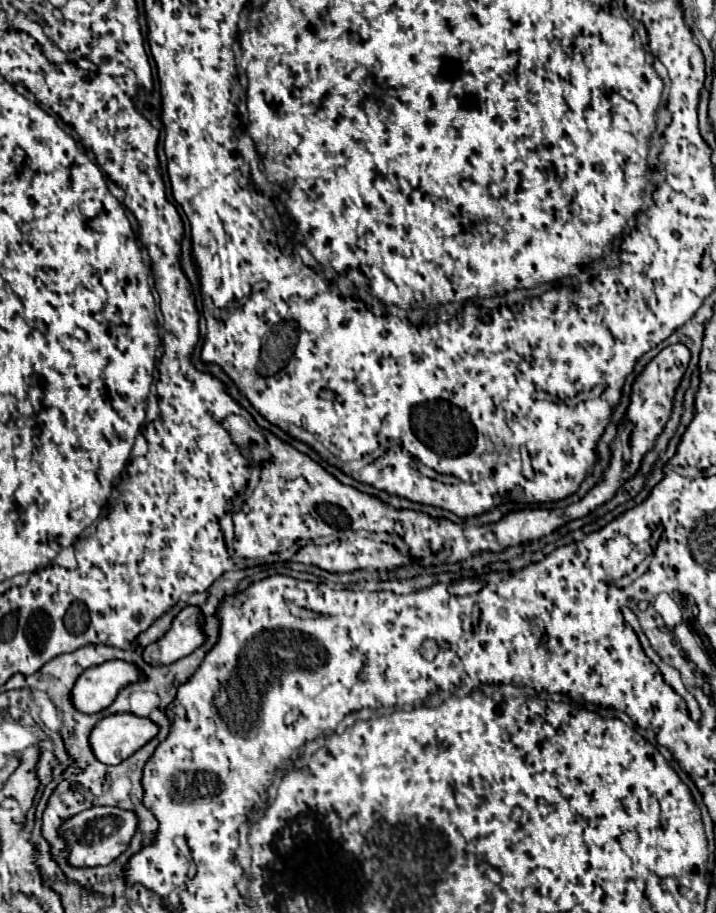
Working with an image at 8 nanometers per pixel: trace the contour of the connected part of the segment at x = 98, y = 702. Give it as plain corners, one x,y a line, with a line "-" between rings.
108,660
82,672
80,680
76,680
72,688
72,698
84,714
96,714
108,708
122,688
142,678
144,672
136,664
124,660

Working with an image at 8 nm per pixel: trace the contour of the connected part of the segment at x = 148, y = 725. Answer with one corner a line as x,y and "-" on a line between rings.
132,712
112,714
92,730
92,748
104,764
120,764
158,736
158,724

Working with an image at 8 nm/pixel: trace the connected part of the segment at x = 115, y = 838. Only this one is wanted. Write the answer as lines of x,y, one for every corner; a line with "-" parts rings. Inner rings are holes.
94,806
76,814
68,824
62,826
62,832
68,842
70,864
72,866
104,866
116,860
130,844
138,830
138,816
130,810
118,806

